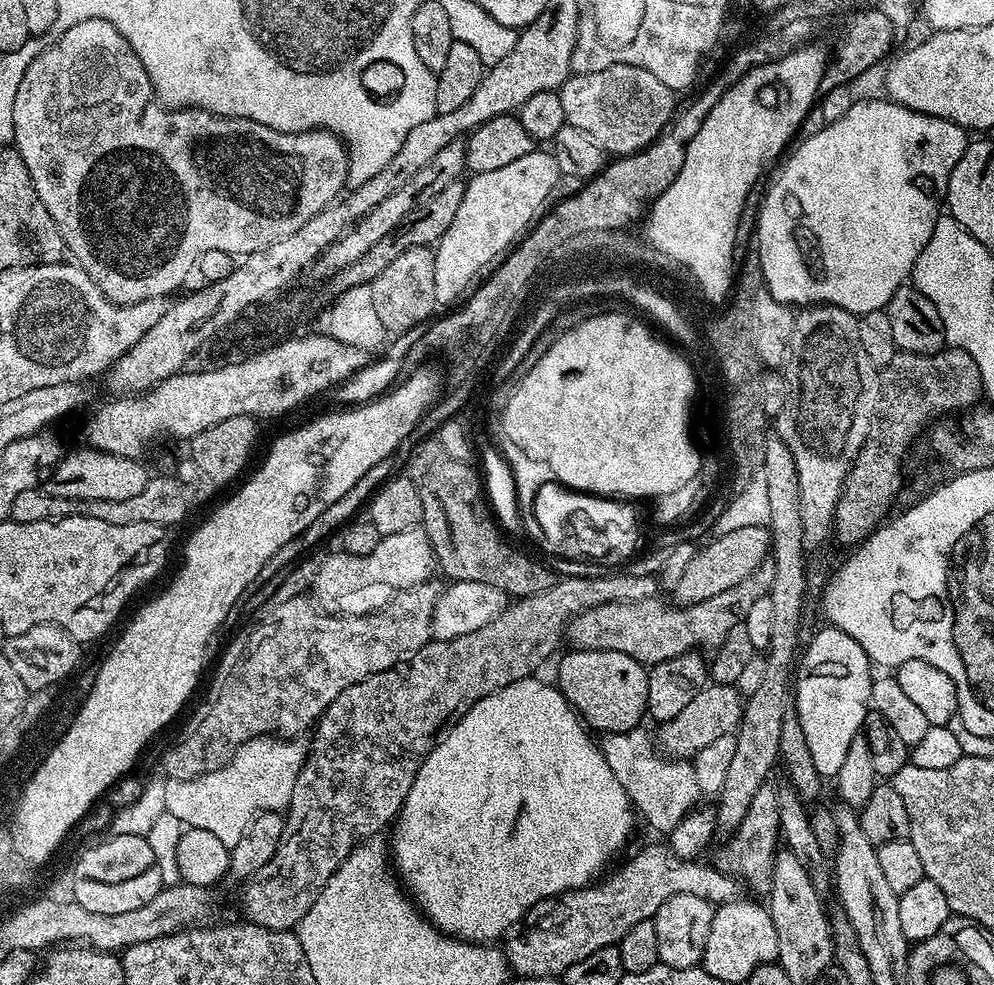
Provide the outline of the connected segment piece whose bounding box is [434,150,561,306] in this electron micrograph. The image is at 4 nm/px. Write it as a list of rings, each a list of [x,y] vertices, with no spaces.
[[[534,150],[498,170],[475,173],[472,181],[469,179],[465,183],[458,214],[454,222],[450,222],[450,230],[442,234],[434,248],[434,298],[437,305],[459,305],[471,293],[480,283],[482,273],[491,269],[536,223],[560,176],[555,155],[551,151]]]

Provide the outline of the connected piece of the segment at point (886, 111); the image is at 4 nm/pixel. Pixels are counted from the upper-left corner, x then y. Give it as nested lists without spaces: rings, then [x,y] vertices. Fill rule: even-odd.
[[[857,99],[850,106],[850,110],[846,110],[846,114],[842,114],[842,118],[838,118],[838,122],[820,126],[813,136],[806,137],[800,145],[797,143],[791,149],[792,157],[790,157],[790,152],[787,159],[783,161],[785,164],[784,169],[780,172],[780,177],[763,193],[763,201],[754,221],[754,229],[756,228],[754,252],[759,257],[766,286],[773,294],[773,298],[782,304],[789,306],[833,304],[842,310],[857,314],[887,309],[892,295],[900,288],[905,287],[906,281],[911,277],[914,262],[918,262],[918,254],[922,254],[922,246],[926,246],[926,242],[930,242],[930,234],[934,234],[936,219],[942,214],[942,205],[948,195],[950,174],[954,170],[954,166],[958,166],[962,154],[968,149],[969,133],[965,129],[959,128],[954,122],[915,112],[906,105],[896,104],[890,99],[868,99]]]

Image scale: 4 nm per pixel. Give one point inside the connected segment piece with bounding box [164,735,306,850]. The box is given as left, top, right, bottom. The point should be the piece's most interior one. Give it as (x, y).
(259, 777)

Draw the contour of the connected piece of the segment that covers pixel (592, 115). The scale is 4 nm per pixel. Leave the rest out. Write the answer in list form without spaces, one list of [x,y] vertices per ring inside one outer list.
[[[629,64],[612,65],[606,70],[597,73],[575,73],[569,76],[558,89],[562,98],[562,110],[564,119],[570,126],[578,126],[578,130],[586,130],[598,146],[602,146],[605,153],[616,156],[626,156],[630,152],[636,152],[651,144],[673,119],[672,96],[673,89],[666,87],[650,70],[642,70],[638,66]]]

